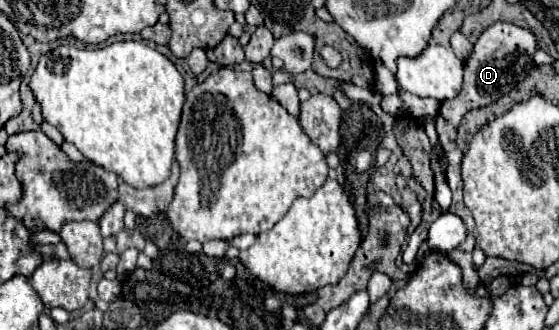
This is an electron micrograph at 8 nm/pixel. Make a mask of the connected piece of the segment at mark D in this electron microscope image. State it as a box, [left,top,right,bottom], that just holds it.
[434,22,536,294]

